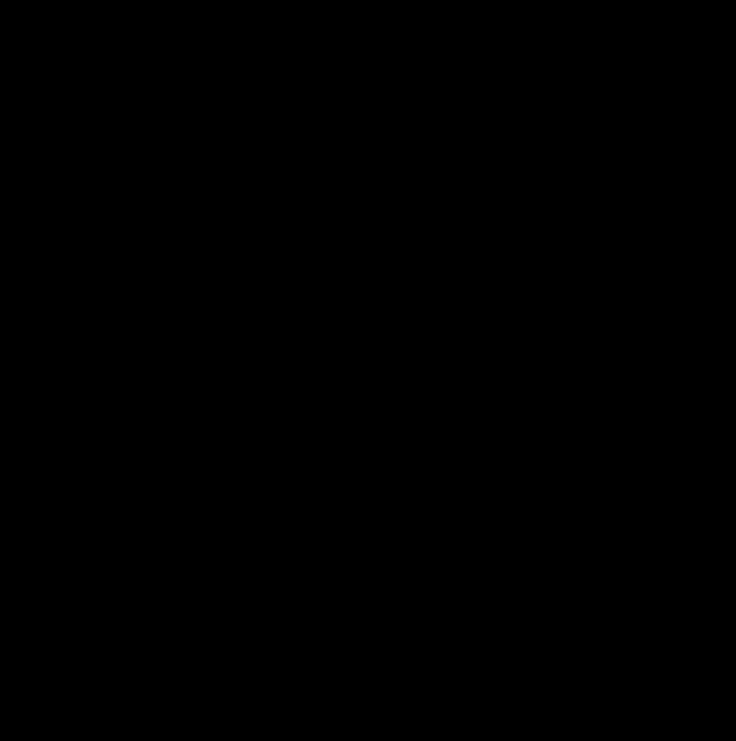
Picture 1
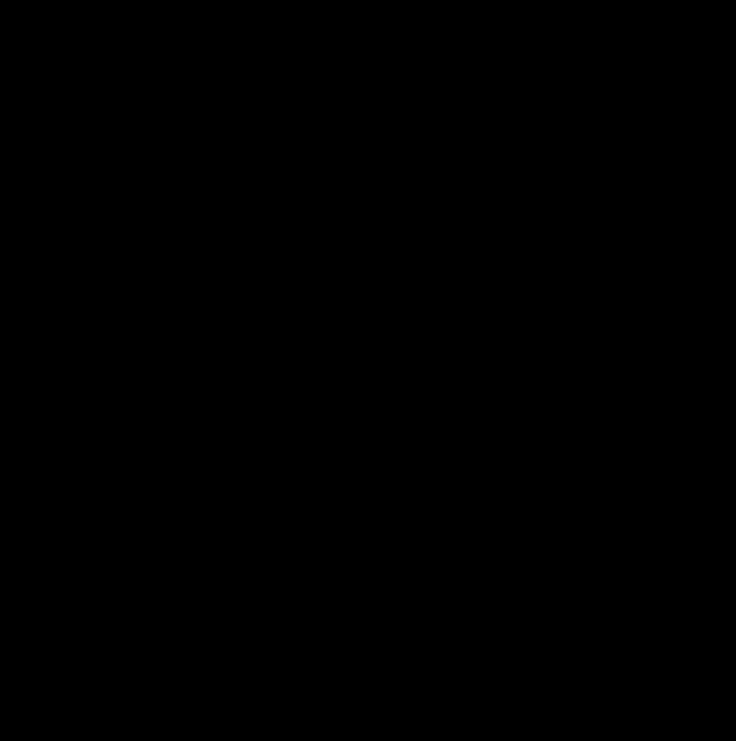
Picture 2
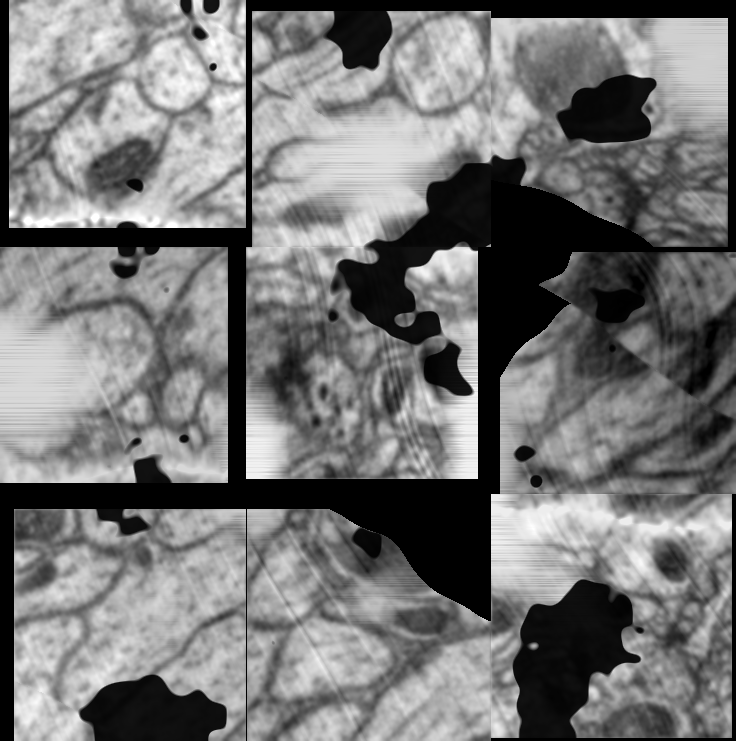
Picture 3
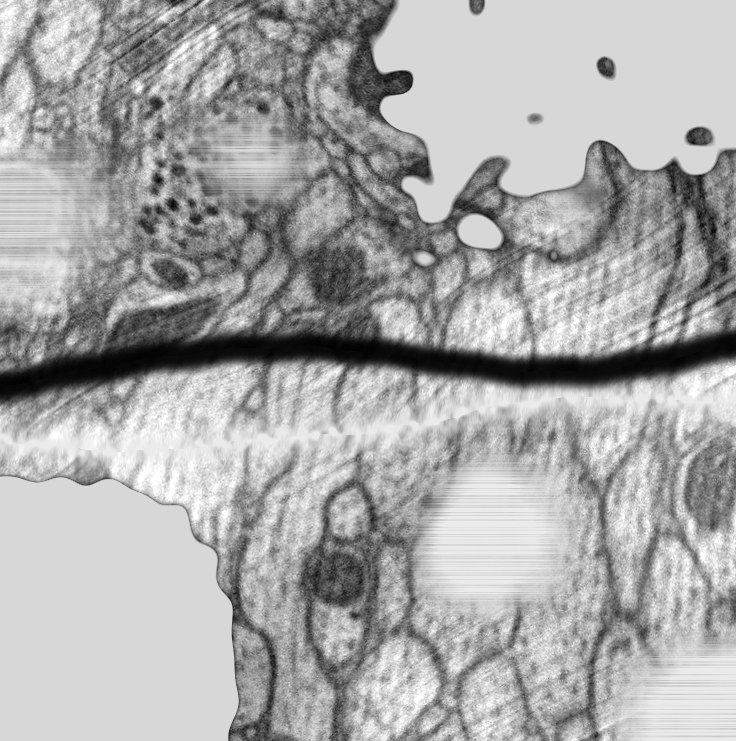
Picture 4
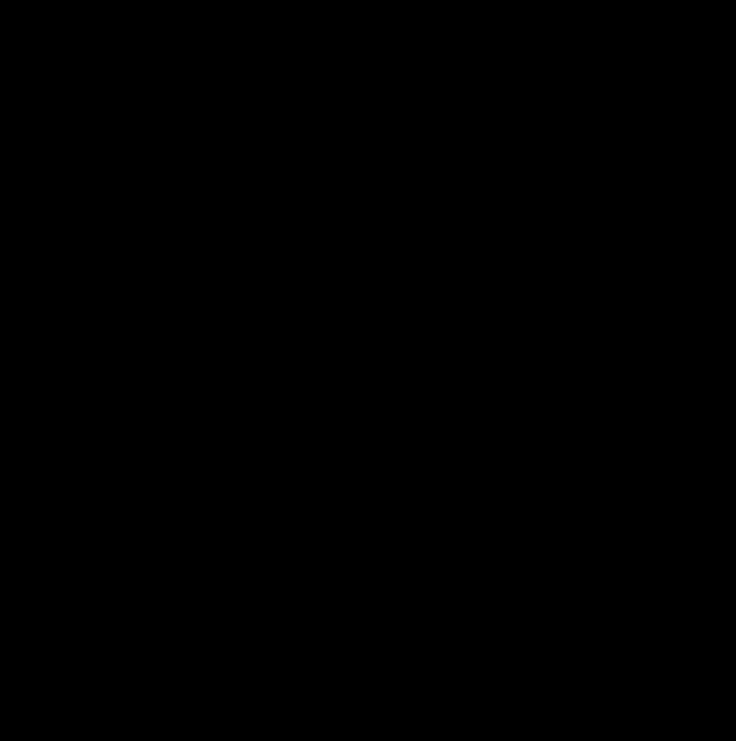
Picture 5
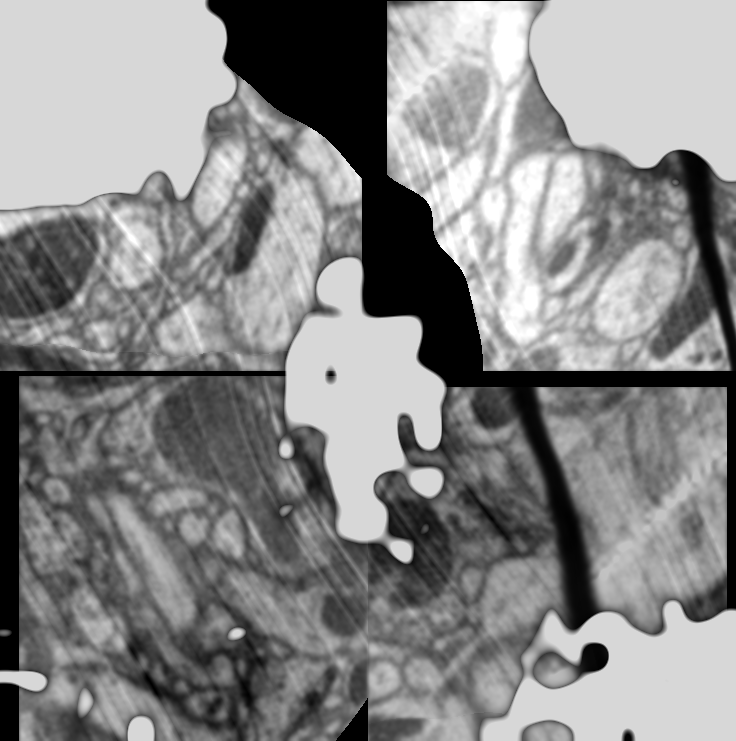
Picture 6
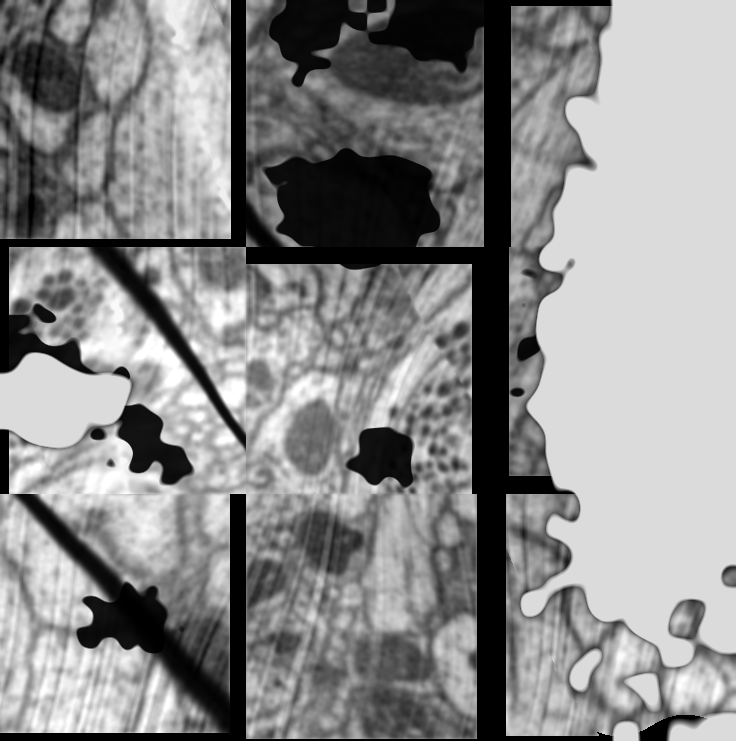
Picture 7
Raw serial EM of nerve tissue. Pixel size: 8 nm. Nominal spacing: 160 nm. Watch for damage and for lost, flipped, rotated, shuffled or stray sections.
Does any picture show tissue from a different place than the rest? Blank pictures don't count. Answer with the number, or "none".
6

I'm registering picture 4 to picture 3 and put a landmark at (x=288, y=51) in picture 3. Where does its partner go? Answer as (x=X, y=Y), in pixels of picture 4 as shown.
(x=325, y=556)

